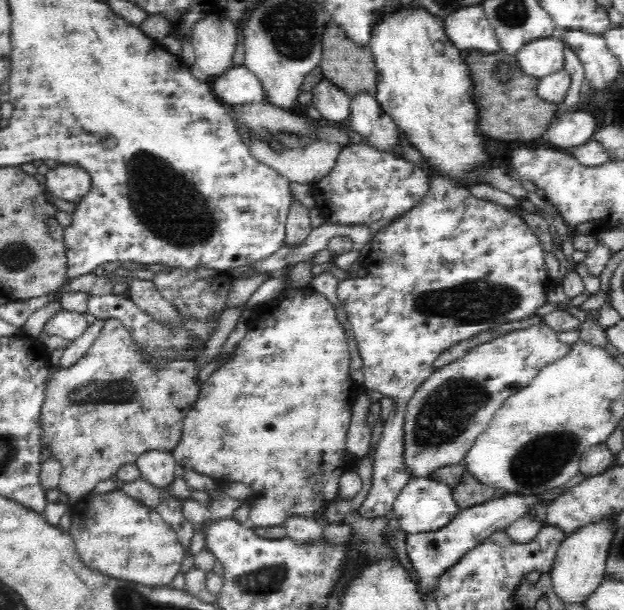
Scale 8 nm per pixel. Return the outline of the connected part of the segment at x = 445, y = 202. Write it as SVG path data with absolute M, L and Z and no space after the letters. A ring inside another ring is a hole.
M441 177L430 178L430 190L427 195L418 203L414 205L409 212L406 212L402 217L394 220L390 225L380 228L371 238L370 248L367 254L367 259L364 258L357 266L363 267L366 274L362 277L338 280L336 284L336 300L337 304L344 308L348 322L350 323L354 340L360 359L362 359L363 383L362 387L370 390L376 390L384 397L393 400L393 410L389 414L385 424L383 425L383 432L379 441L376 444L375 452L373 454L372 463L372 482L368 493L356 509L358 515L362 518L380 518L381 516L389 516L392 514L393 504L398 498L399 492L408 484L410 480L409 468L404 464L404 418L407 411L407 404L410 397L418 390L418 387L433 373L435 368L434 362L438 356L442 355L447 348L468 340L470 337L475 337L485 330L494 328L496 325L503 325L506 323L513 323L524 320L536 315L536 311L540 306L544 306L547 301L548 292L556 285L557 282L552 281L548 276L546 264L544 263L545 250L542 248L540 239L531 232L524 220L508 210L504 210L502 205L492 204L486 200L474 197L468 189L456 187L452 181L448 181Z

